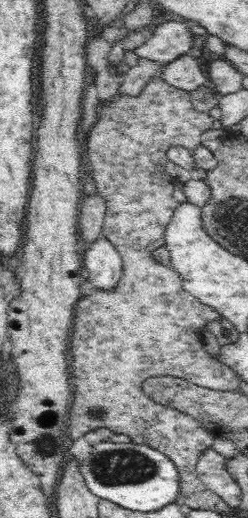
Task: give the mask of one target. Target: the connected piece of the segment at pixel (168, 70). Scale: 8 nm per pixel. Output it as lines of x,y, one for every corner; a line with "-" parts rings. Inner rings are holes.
184,54
167,63
158,75
166,84
184,92
193,92
209,84
207,77
201,71
200,64
192,56

